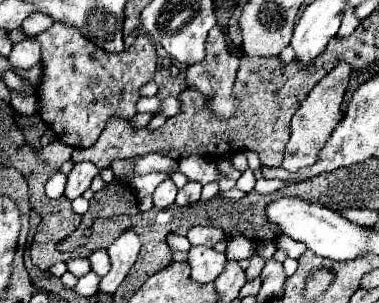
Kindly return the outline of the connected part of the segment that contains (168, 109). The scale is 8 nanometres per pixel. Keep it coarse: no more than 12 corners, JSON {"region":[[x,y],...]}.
{"region":[[165,98],[159,114],[175,116],[181,112],[177,98]]}

